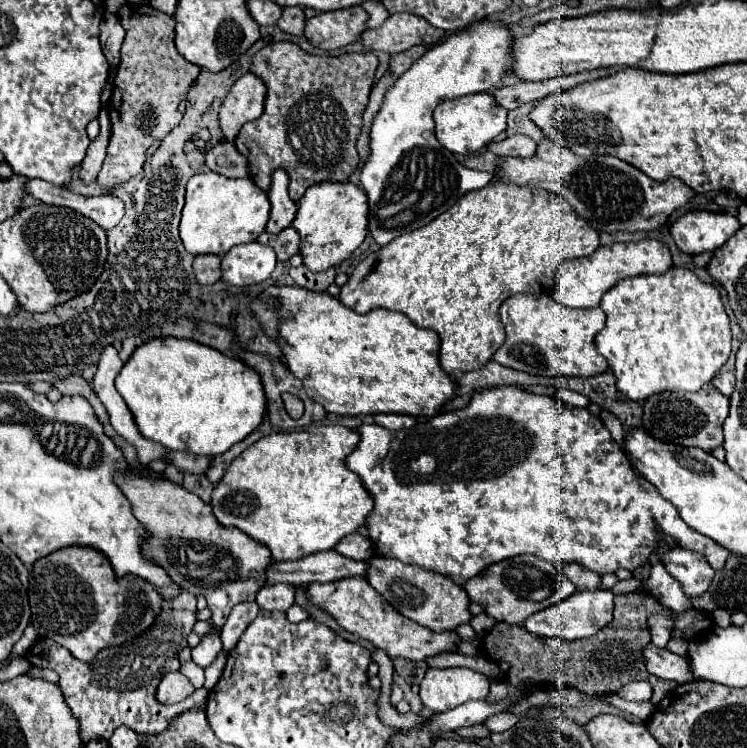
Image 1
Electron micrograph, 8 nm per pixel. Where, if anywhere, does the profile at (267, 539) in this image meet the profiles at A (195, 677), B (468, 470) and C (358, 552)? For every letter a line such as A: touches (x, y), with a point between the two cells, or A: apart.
A: apart
B: touches (360, 478)
C: touches (343, 538)

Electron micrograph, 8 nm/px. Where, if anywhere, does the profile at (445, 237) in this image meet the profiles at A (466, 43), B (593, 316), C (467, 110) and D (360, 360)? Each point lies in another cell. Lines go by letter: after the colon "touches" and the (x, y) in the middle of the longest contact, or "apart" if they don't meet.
A: touches (440, 214)
B: touches (501, 321)
C: apart
D: touches (409, 320)

